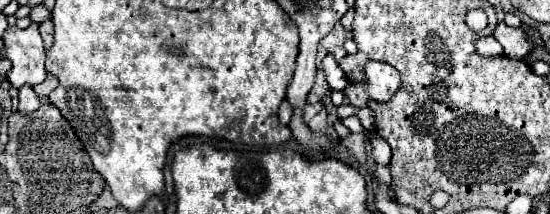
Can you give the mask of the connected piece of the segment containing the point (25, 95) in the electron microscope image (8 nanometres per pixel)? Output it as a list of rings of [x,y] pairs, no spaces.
[[[23,86],[23,88],[19,88],[19,106],[17,106],[17,110],[19,110],[21,114],[29,114],[29,112],[37,110],[39,106],[41,106],[41,102],[39,102],[33,86]]]

